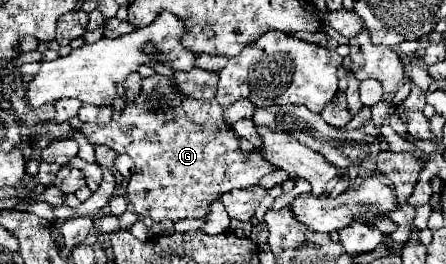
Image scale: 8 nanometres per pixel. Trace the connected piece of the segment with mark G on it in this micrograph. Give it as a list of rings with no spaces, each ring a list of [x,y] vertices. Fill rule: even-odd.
[[[153,75],[143,79],[143,89],[139,97],[125,105],[123,115],[117,121],[111,121],[107,125],[93,125],[83,123],[81,127],[71,127],[69,123],[39,123],[25,129],[25,137],[29,139],[33,149],[43,149],[45,143],[55,139],[69,139],[69,133],[83,133],[91,145],[107,145],[113,151],[127,153],[135,161],[135,173],[131,175],[127,183],[127,199],[133,205],[137,215],[147,215],[153,221],[177,221],[177,219],[201,219],[209,211],[209,205],[221,197],[221,193],[241,189],[247,185],[255,185],[263,175],[267,175],[277,167],[261,159],[257,151],[251,155],[245,155],[239,149],[239,141],[231,129],[231,125],[223,117],[223,107],[215,101],[197,101],[191,97],[185,97],[177,91],[173,79],[167,79],[163,75]]]

